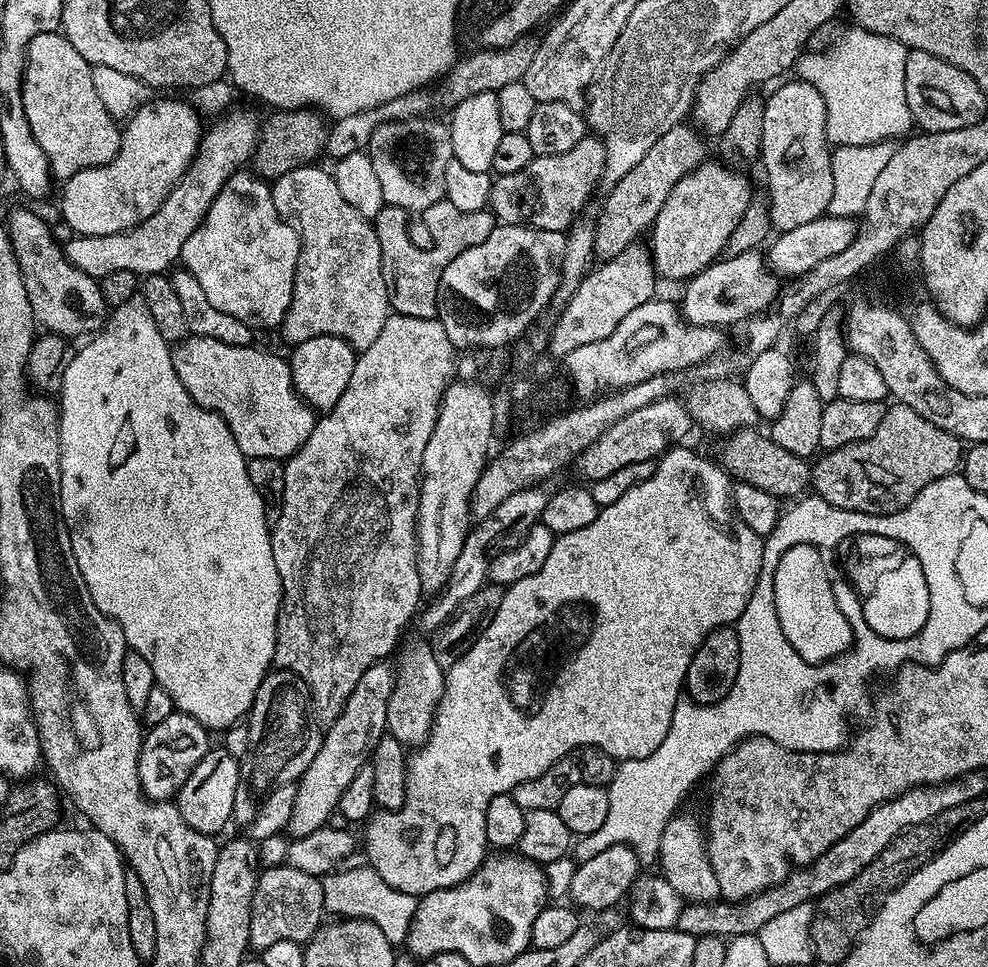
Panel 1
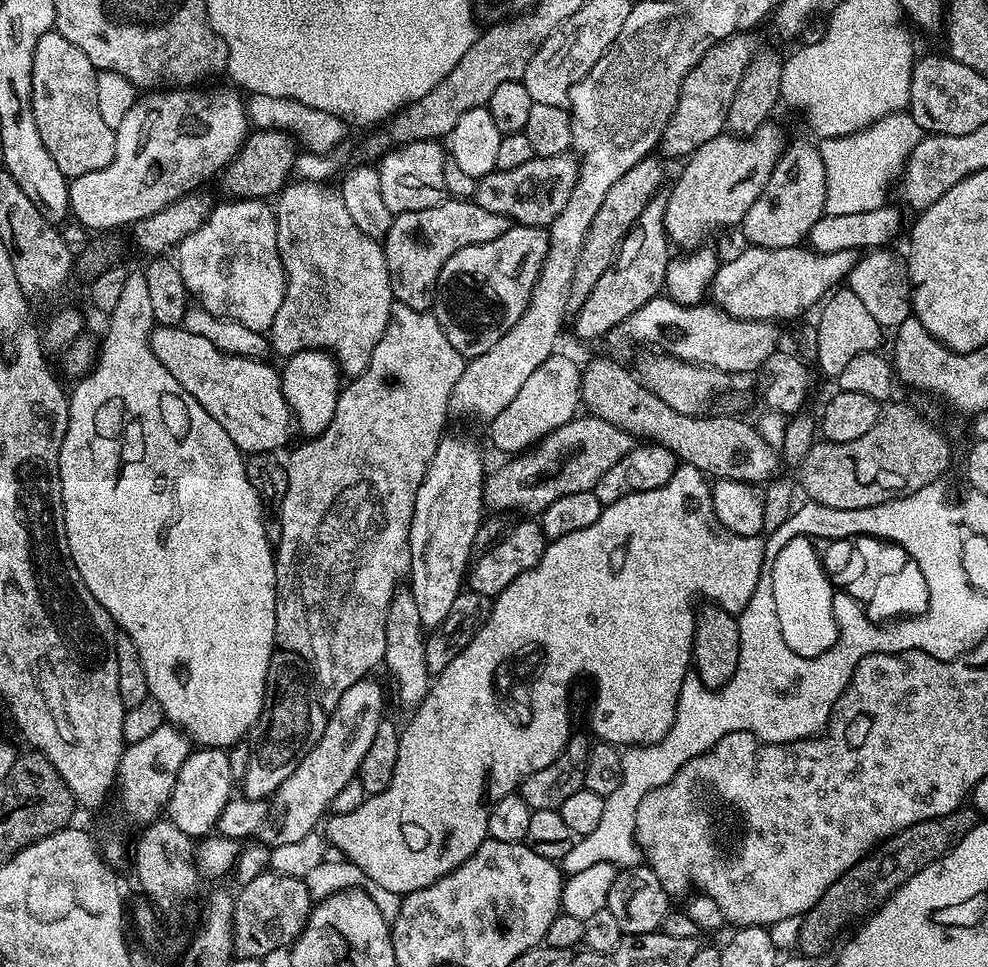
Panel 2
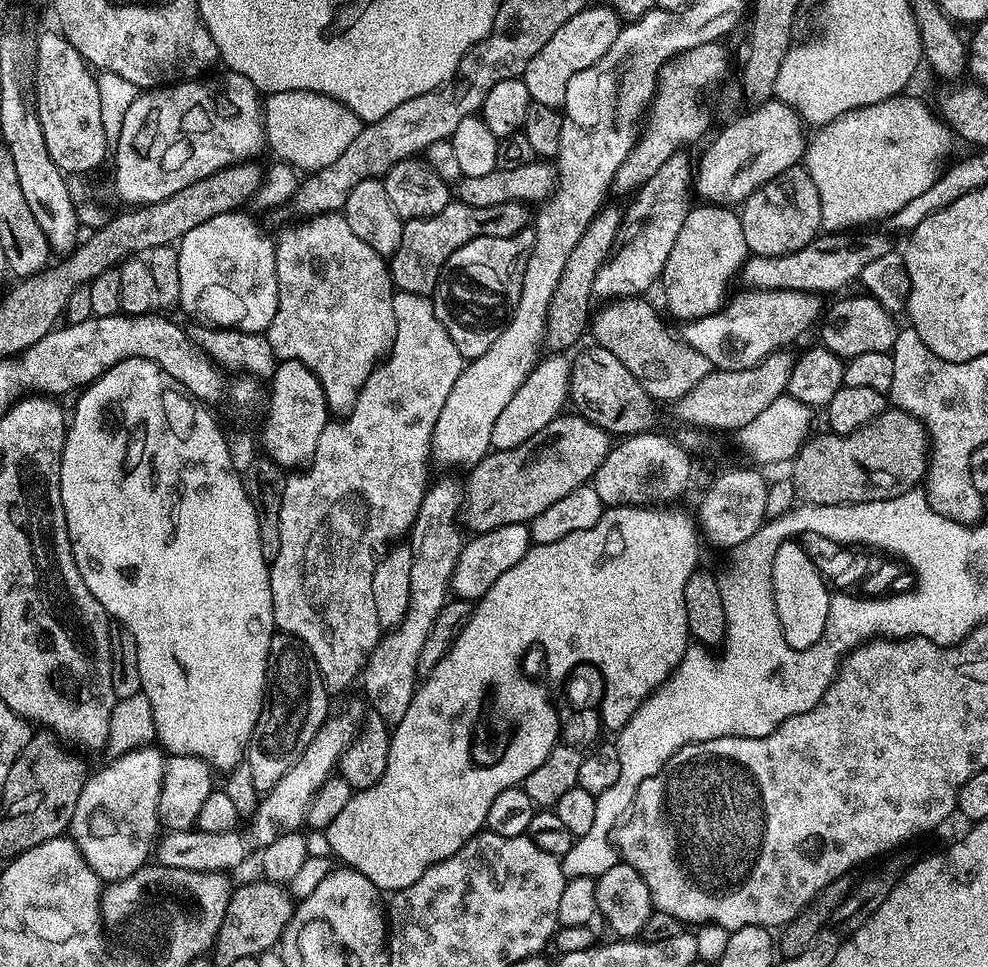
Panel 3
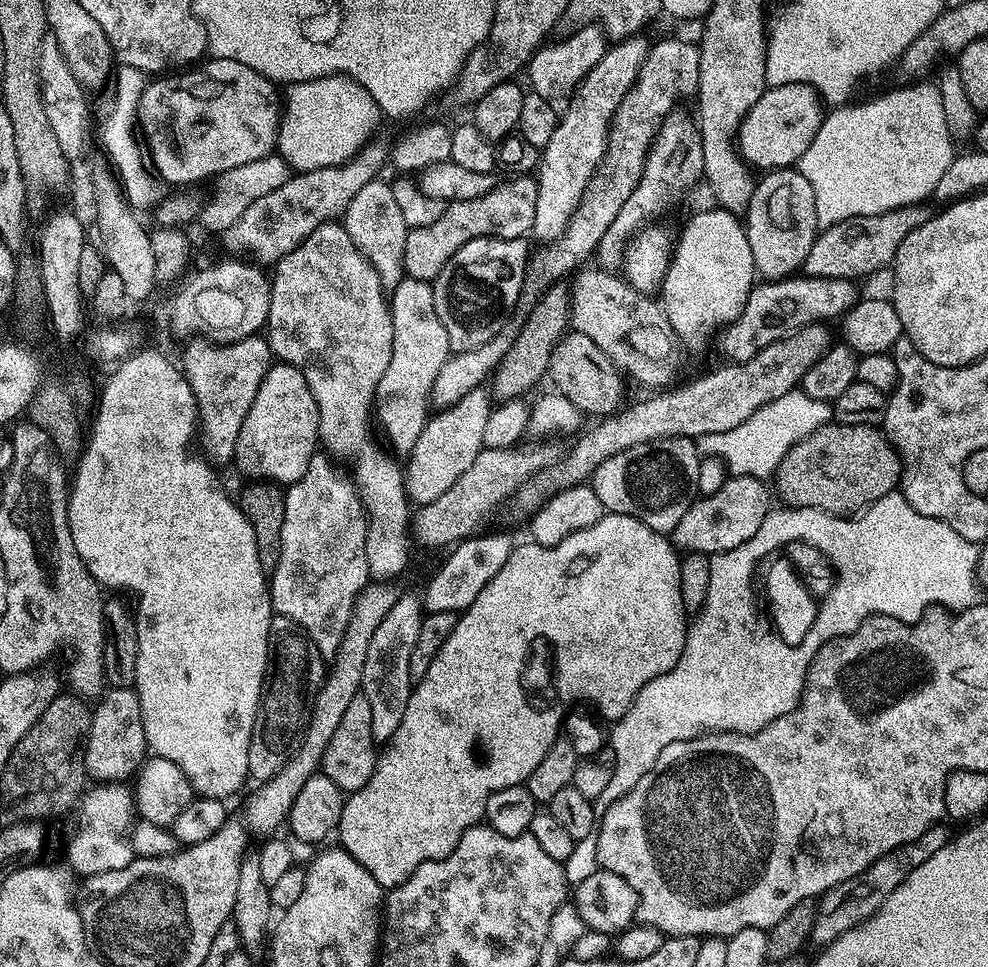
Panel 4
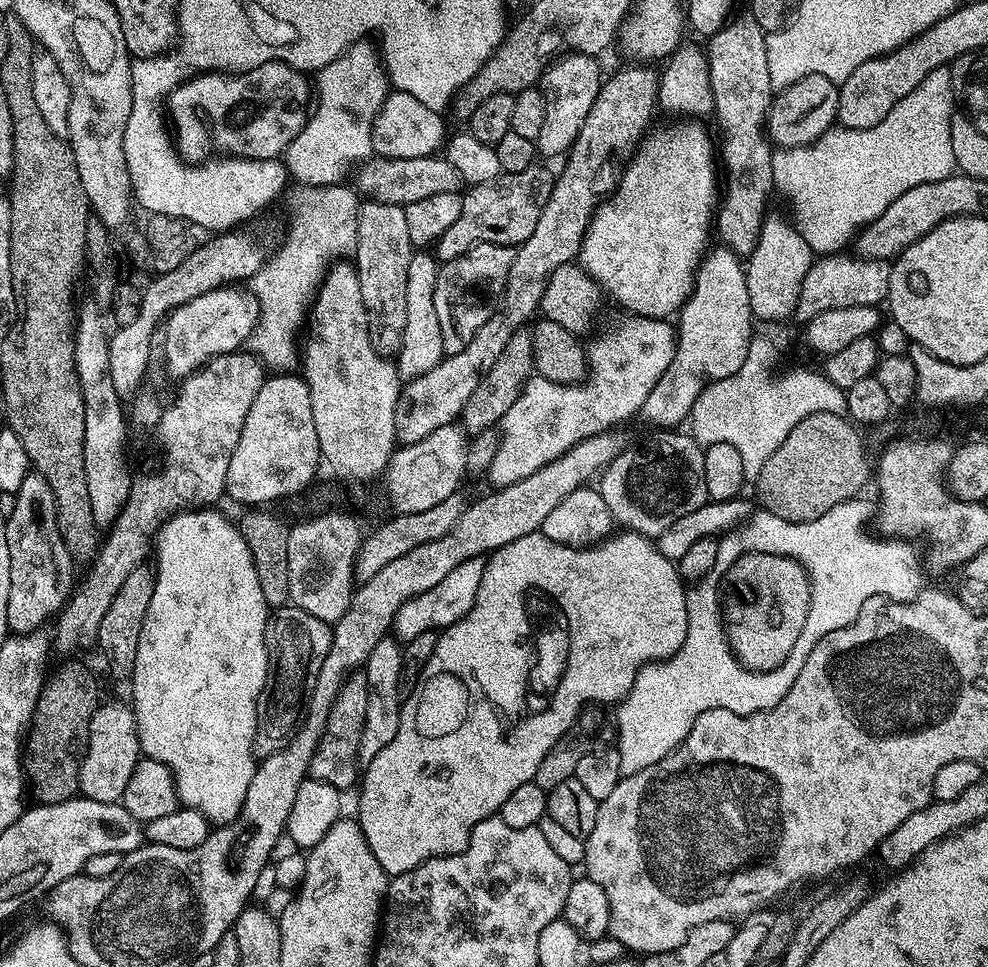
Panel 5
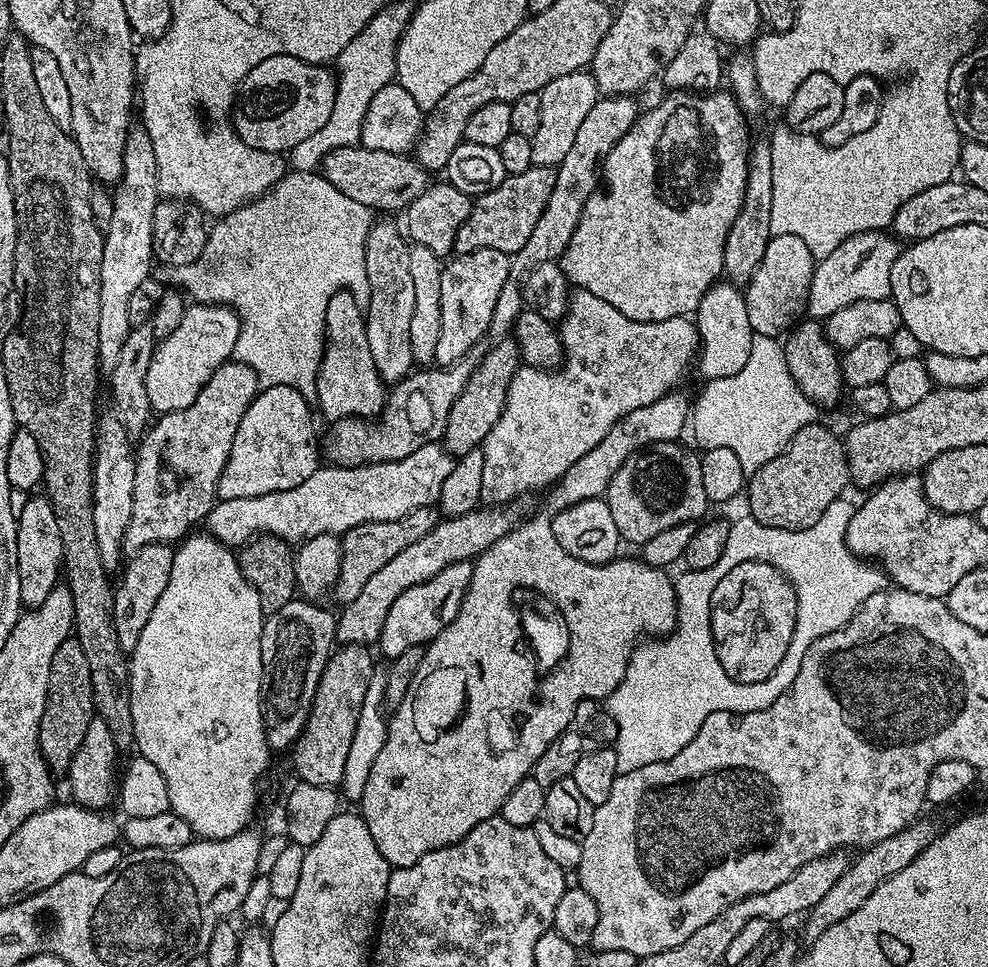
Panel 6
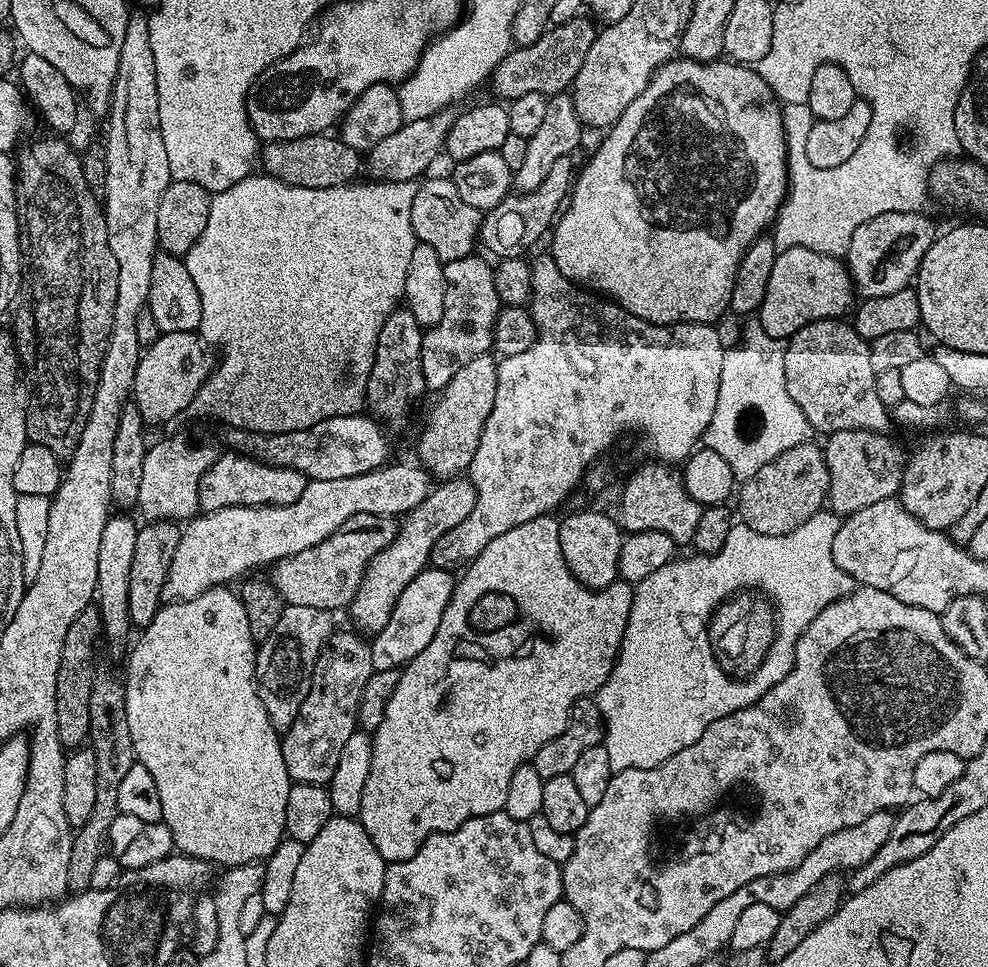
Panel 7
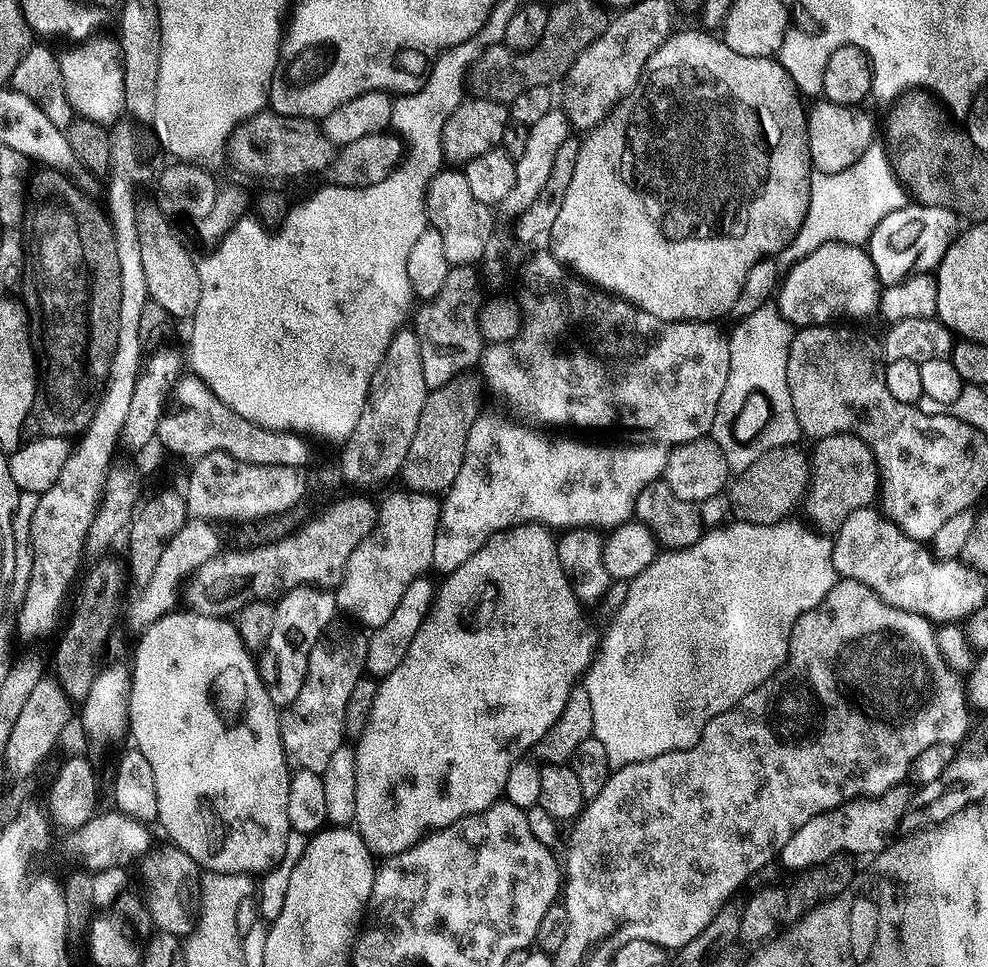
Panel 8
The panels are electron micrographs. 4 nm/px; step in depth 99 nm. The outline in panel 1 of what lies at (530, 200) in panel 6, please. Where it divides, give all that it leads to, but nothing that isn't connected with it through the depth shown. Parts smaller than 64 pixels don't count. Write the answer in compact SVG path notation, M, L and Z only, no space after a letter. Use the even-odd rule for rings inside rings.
M447 198L438 201L434 206L430 206L425 212L419 213L418 220L424 227L424 232L420 228L416 228L412 232L408 220L410 220L409 213L405 212L403 208L391 206L385 206L374 217L374 227L382 250L384 271L390 281L390 308L398 316L434 320L437 319L438 309L442 304L440 289L442 274L450 266L450 262L454 262L454 258L458 258L458 254L462 254L462 250L470 250L470 246L478 246L482 242L486 242L486 238L490 238L490 234L498 227L498 221L488 210L483 212L458 210L458 206L451 204Z

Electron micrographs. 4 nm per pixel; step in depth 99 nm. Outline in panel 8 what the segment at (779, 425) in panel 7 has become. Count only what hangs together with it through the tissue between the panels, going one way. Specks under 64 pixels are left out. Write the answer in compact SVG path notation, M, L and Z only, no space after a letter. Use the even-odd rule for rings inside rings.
M765 306L754 314L743 317L740 324L728 336L730 370L726 378L750 380L754 386L788 386L786 382L786 358L794 335L793 325L780 313L779 307Z

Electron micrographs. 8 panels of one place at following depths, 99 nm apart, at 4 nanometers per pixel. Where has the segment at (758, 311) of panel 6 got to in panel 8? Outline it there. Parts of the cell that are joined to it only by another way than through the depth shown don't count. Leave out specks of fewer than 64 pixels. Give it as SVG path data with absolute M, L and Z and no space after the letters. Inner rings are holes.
M837 240L826 242L818 246L806 258L783 273L778 284L778 307L780 313L788 319L788 323L797 329L828 326L833 322L840 322L845 316L848 320L860 320L863 316L876 316L880 306L880 293L882 285L876 277L876 271L867 251L859 244L843 244Z

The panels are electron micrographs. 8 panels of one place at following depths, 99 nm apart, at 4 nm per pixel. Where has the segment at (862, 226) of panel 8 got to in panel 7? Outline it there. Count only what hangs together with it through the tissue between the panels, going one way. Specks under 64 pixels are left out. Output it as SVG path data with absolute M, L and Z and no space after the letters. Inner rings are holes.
M784 104L784 137L788 147L788 195L780 213L776 215L774 239L780 246L809 248L815 252L836 254L847 249L850 238L858 226L867 220L878 218L878 214L887 212L918 212L930 200L928 175L939 160L956 158L961 155L962 145L958 138L958 130L954 126L954 111L942 114L931 110L930 114L908 114L901 124L888 124L884 128L884 136L878 134L875 127L866 130L866 138L858 150L842 168L819 168L806 158L806 138L810 134L814 117L808 107Z

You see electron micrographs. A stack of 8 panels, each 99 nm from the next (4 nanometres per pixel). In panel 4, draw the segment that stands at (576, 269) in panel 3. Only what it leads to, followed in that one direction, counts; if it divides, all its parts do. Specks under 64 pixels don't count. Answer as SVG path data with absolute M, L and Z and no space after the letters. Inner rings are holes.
M557 282L537 299L536 303L527 309L528 317L524 325L516 328L516 337L512 340L512 348L506 350L502 362L496 367L490 377L491 395L497 396L497 401L519 401L539 380L548 375L548 362L554 346L558 343L569 327L569 285Z

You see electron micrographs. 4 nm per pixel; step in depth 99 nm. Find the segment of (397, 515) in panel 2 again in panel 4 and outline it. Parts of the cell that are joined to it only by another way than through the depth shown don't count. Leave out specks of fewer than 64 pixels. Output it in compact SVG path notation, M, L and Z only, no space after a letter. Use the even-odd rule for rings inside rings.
M405 276L390 292L390 311L394 326L394 346L390 366L378 382L374 405L378 424L388 431L392 444L404 454L412 451L430 419L430 397L434 378L447 362L450 349L446 328L438 322L438 310L434 310L432 284L426 280ZM324 454L310 458L310 466L298 482L287 485L284 494L282 550L278 566L270 573L270 595L275 615L285 616L302 626L325 658L336 655L350 622L352 607L360 591L370 583L366 562L366 530L368 521L360 497L351 483L345 482L332 469L333 463Z

